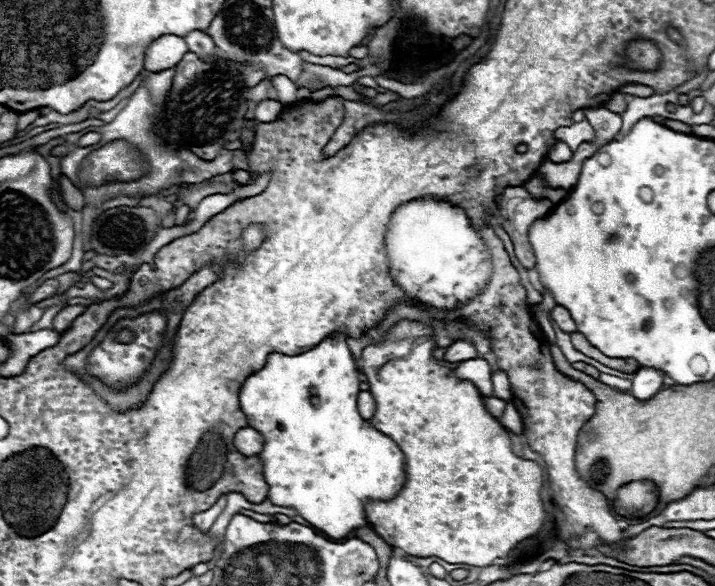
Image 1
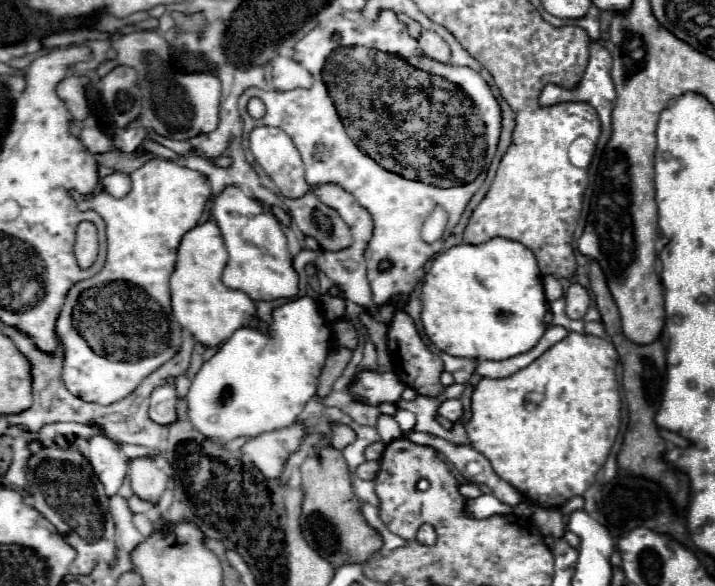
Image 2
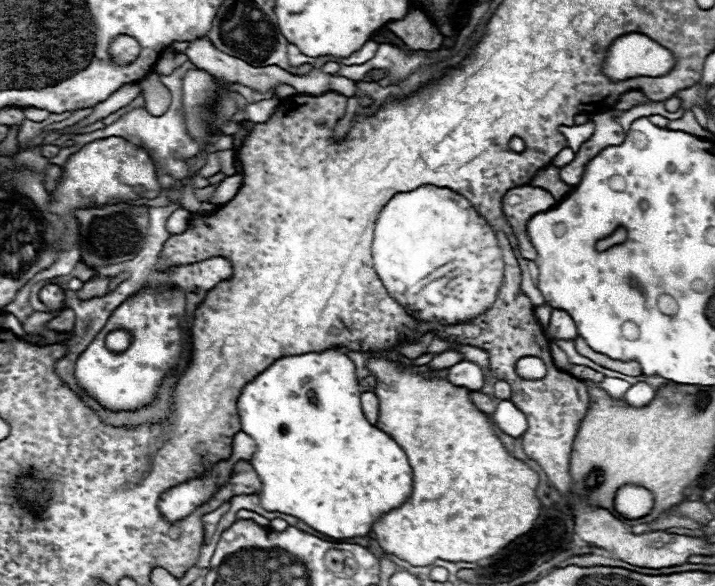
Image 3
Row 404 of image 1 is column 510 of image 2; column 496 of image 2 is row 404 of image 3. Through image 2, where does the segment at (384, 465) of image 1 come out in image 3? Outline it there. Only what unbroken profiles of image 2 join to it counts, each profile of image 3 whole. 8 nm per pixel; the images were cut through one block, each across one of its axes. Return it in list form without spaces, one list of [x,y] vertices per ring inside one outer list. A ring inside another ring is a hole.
[[[336,348],[318,354],[278,358],[242,388],[238,412],[242,430],[250,434],[258,446],[250,464],[262,482],[260,500],[268,512],[292,514],[316,532],[342,540],[370,534],[380,514],[406,502],[412,494],[412,468],[408,456],[388,434],[364,418],[360,394],[354,362]]]

